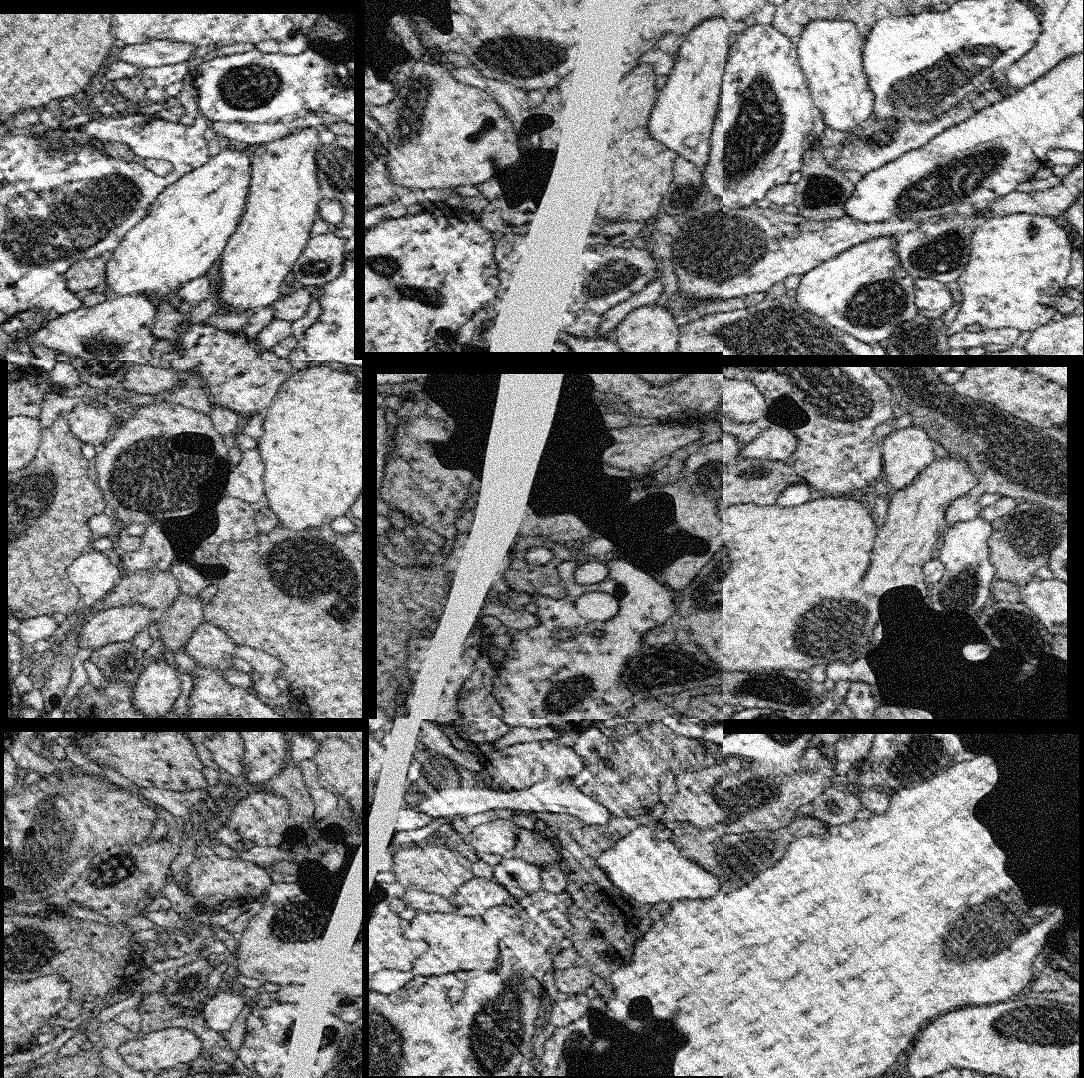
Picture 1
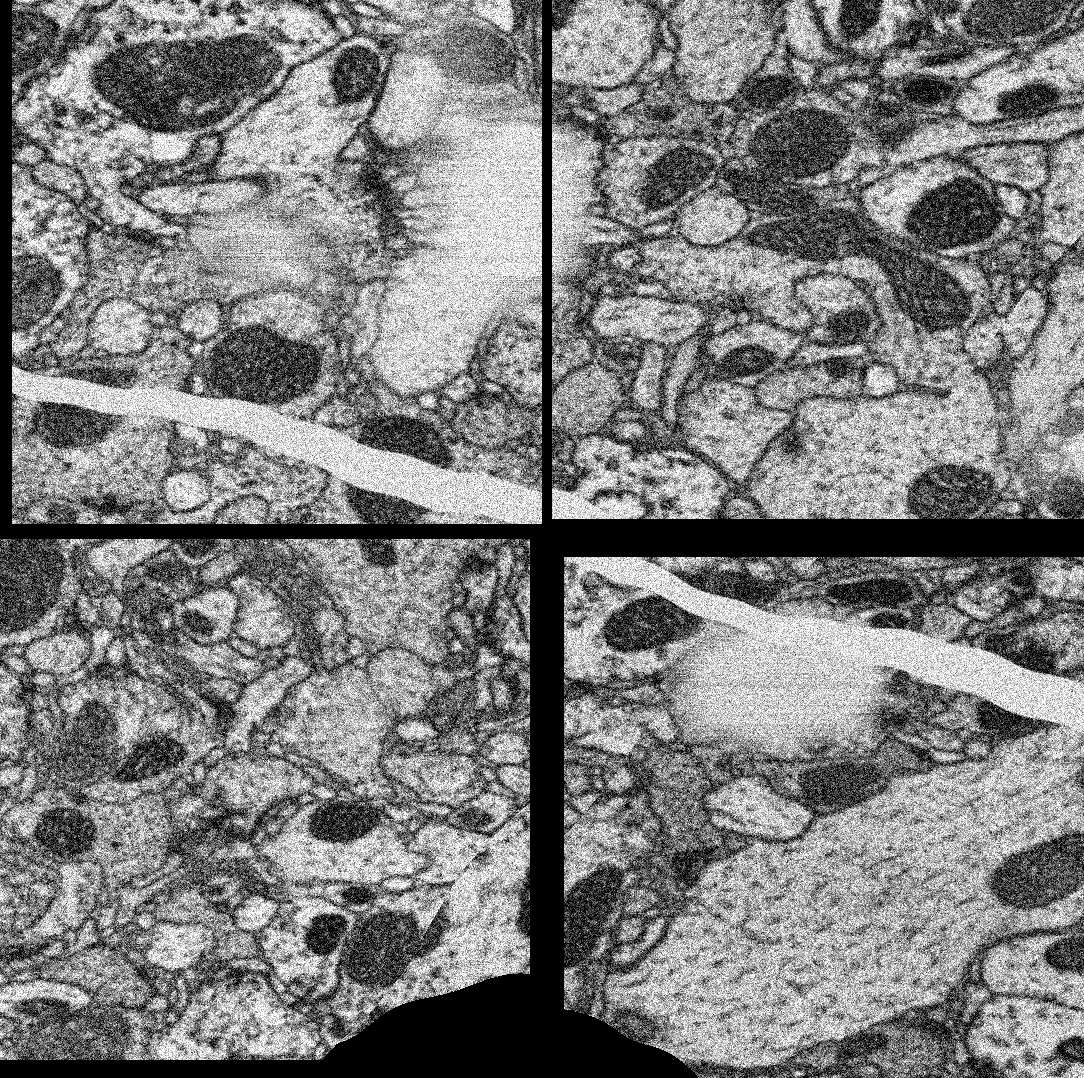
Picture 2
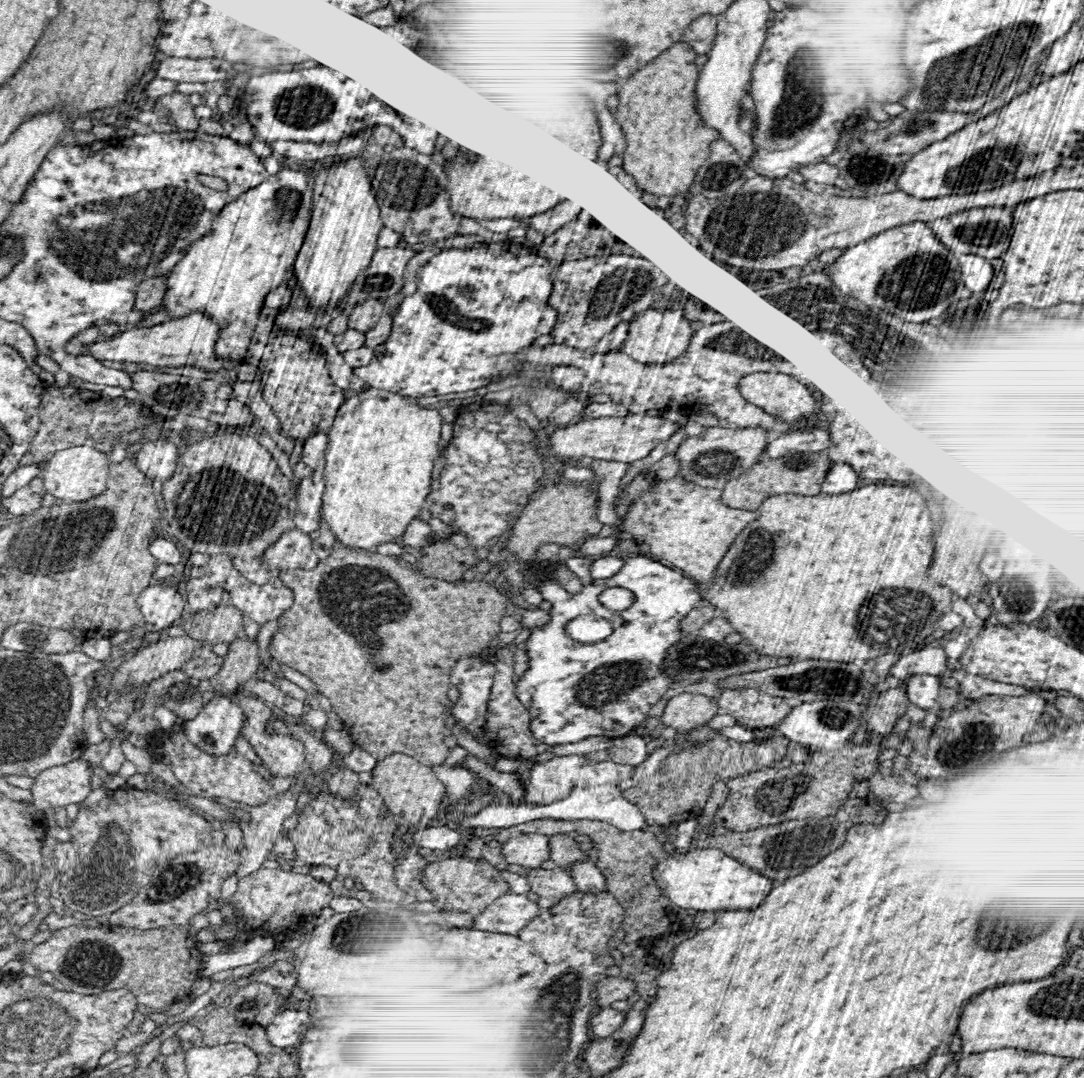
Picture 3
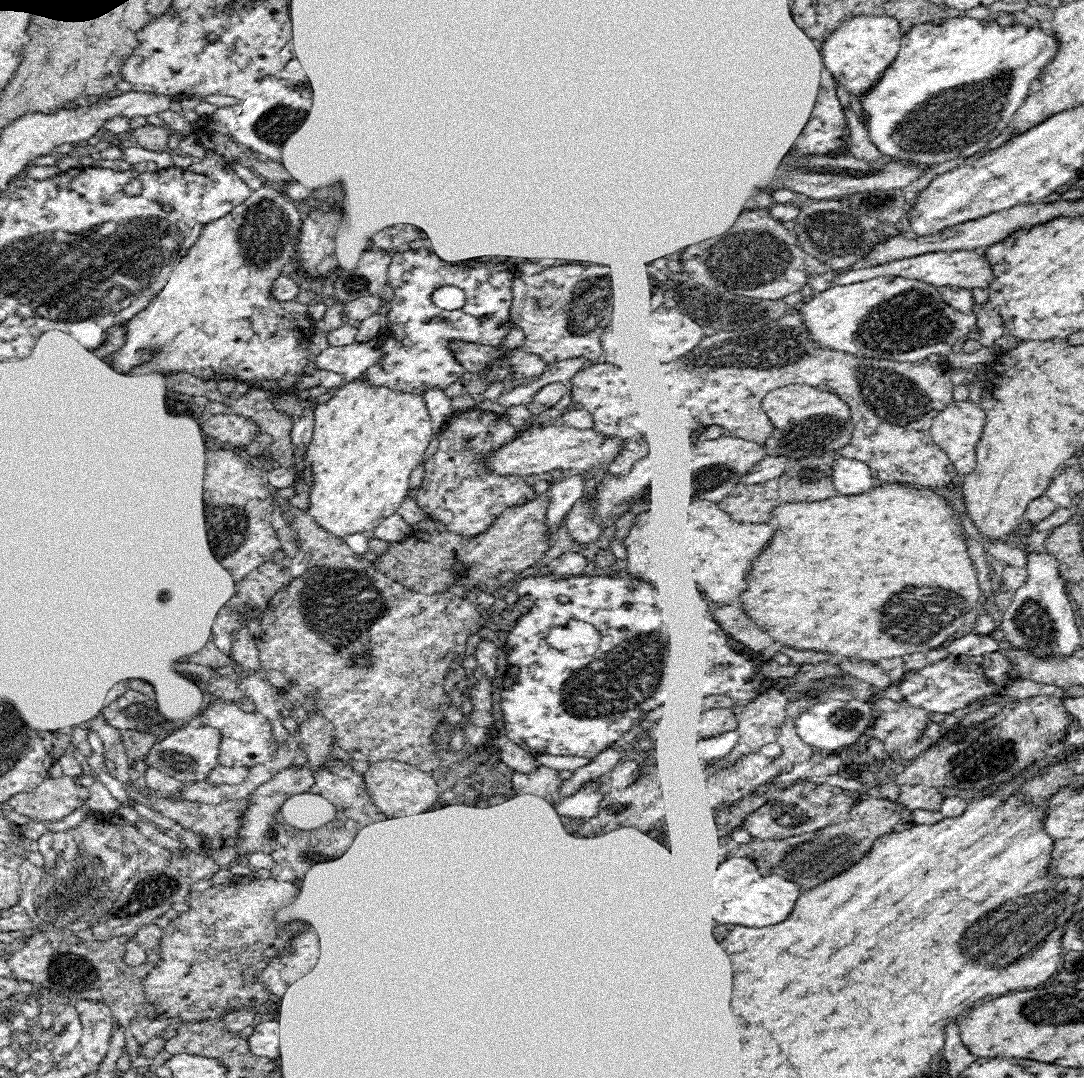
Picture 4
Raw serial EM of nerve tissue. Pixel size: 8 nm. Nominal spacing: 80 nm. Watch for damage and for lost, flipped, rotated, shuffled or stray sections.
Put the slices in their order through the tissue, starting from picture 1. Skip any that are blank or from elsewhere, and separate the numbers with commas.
1, 3, 2, 4

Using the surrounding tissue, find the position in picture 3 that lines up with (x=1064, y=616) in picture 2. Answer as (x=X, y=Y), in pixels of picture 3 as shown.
(x=1002, y=698)

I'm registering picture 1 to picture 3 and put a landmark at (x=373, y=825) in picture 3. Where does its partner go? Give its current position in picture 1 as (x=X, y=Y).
(x=312, y=810)

